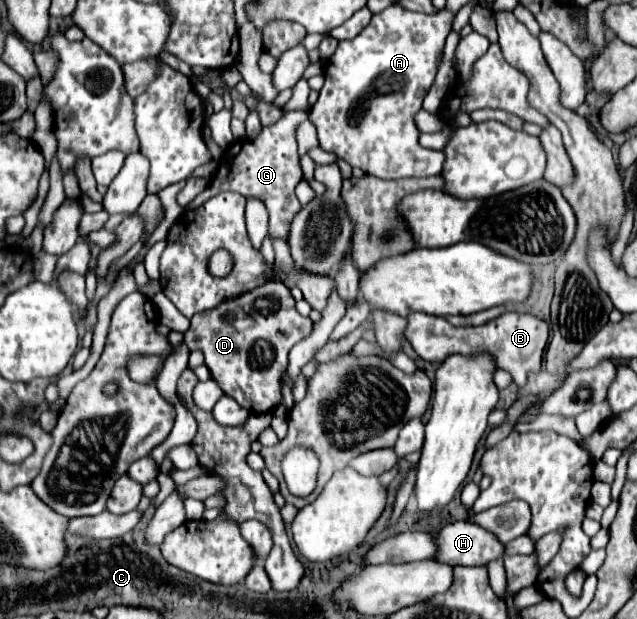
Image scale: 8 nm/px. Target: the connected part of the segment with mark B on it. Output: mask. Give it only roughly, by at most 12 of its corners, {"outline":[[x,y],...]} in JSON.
{"outline":[[504,312],[476,328],[408,316],[406,338],[422,360],[488,350],[524,386],[540,372],[550,328]]}

